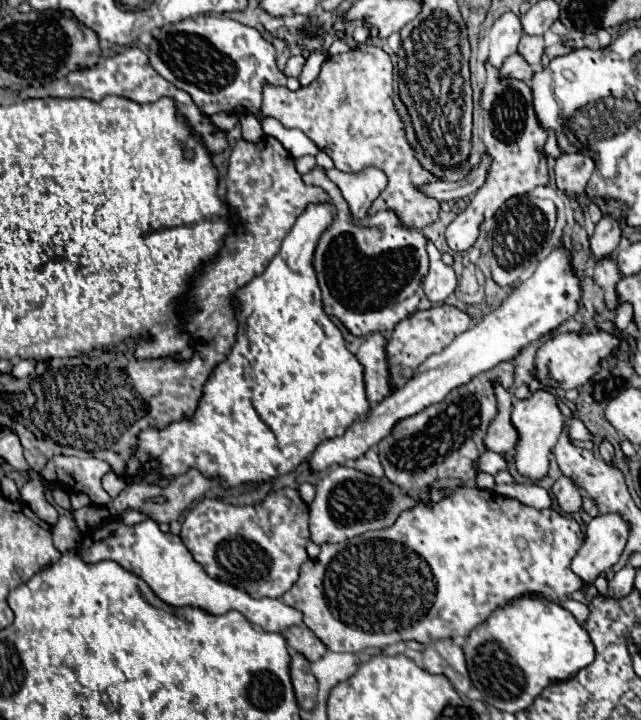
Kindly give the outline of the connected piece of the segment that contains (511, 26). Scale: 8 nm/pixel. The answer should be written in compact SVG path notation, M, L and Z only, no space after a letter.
M504 13L494 21L494 25L488 31L488 57L486 63L500 69L506 57L516 53L518 41L522 37L522 25L520 19L514 13Z

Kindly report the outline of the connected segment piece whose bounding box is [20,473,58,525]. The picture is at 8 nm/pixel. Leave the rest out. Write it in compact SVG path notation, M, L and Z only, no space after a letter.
M30 473L30 481L20 489L20 493L22 493L22 499L30 505L30 509L32 509L42 521L54 525L54 523L58 521L58 513L56 513L56 509L46 501L46 497L44 497L44 487L42 487L40 479L42 479L42 477L40 477L38 473Z

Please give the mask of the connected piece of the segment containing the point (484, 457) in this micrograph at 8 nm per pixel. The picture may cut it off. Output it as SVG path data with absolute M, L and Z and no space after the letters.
M484 451L480 457L478 457L478 463L476 463L478 471L482 473L490 473L490 475L496 475L498 471L506 469L506 461L502 455L494 453L494 451Z

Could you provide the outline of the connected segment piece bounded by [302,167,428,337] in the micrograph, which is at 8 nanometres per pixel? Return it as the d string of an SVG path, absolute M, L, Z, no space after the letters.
M324 169L302 175L306 185L322 187L334 205L334 221L318 239L314 251L314 269L322 289L324 311L338 317L342 325L356 337L368 333L392 331L402 319L410 317L420 303L420 283L428 273L426 237L420 229L406 227L394 211L378 211L372 215L368 227L358 225L340 197L340 189L324 175Z

